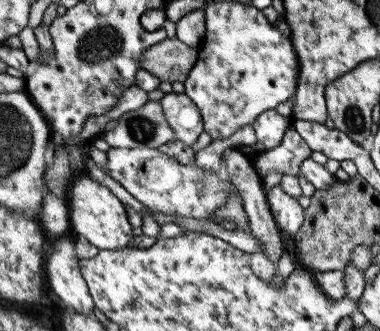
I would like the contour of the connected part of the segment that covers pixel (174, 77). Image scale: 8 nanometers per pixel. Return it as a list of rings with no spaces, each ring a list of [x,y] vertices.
[[[176,36],[165,38],[143,51],[140,58],[140,68],[154,74],[161,82],[185,82],[188,79],[189,71],[197,64],[199,49],[193,48],[181,42]]]

